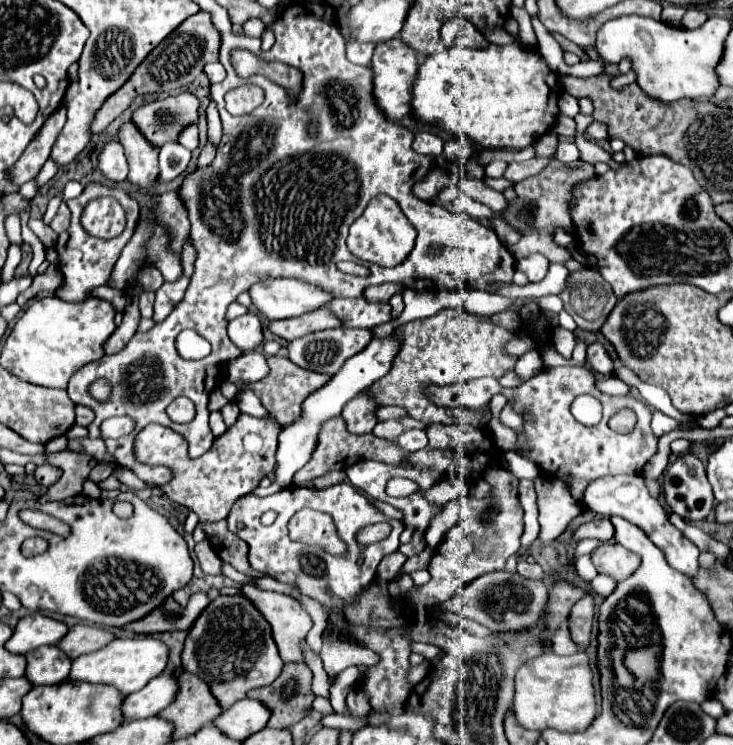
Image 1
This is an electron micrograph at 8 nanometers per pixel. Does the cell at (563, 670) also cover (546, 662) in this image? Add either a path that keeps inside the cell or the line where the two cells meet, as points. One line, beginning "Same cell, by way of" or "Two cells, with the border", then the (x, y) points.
Same cell, by way of (555, 664)

